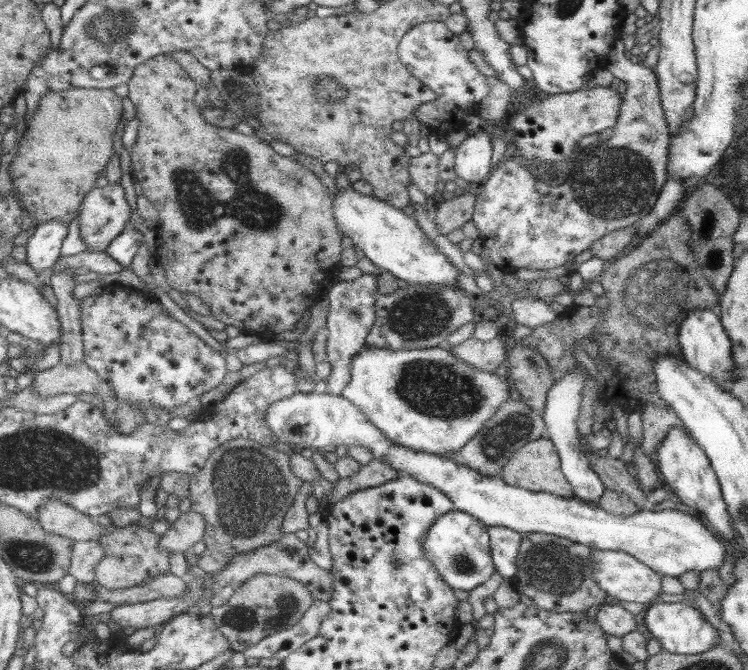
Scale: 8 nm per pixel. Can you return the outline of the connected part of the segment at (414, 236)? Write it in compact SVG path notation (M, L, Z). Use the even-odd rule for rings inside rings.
M337 188L333 199L336 226L345 238L352 239L358 248L380 270L390 272L409 286L452 287L458 277L457 269L418 226L417 221L403 210L386 204L373 195L356 192L353 188Z

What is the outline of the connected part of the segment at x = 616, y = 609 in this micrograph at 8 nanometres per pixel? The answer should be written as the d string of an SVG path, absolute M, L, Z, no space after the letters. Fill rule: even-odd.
M604 602L596 614L595 621L605 633L612 636L622 637L637 630L635 615L620 604L611 605Z

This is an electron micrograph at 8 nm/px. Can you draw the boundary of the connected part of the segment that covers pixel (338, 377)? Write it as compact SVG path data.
M362 274L352 282L339 281L326 292L329 312L327 316L326 361L330 363L331 374L326 379L326 394L338 396L350 383L350 365L352 359L365 348L366 337L376 320L376 297L378 292L378 275Z

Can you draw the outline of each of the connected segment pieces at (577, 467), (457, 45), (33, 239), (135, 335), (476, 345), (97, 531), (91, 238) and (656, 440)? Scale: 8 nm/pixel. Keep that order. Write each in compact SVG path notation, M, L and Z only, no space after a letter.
M578 371L570 372L564 378L557 380L556 384L552 385L547 392L545 407L540 413L546 430L548 430L548 438L556 447L561 462L561 471L571 484L575 498L592 506L598 506L599 498L606 488L600 477L592 470L589 458L582 450L584 440L579 435L576 424L583 403L584 380L585 376Z
M423 22L407 30L399 44L399 57L408 72L437 96L430 102L420 103L413 112L416 120L425 124L434 135L447 136L463 128L464 119L468 116L468 104L478 106L478 102L490 92L486 76L470 61L458 35L450 32L444 22Z
M49 220L31 230L26 244L26 263L38 274L54 268L61 257L61 247L67 237L69 226L59 220Z
M107 284L96 296L84 296L80 300L81 337L83 340L83 362L96 371L100 380L106 381L118 400L127 404L141 403L142 409L155 404L162 410L172 410L181 404L196 404L204 392L216 388L227 374L222 352L213 350L178 321L149 292L136 292L134 288L112 288Z
M473 336L454 347L450 346L448 350L456 356L456 360L462 360L464 364L470 364L476 370L495 374L496 368L505 364L509 346L507 337L482 342Z
M48 501L38 508L36 518L40 526L49 533L73 541L97 540L109 530L93 518L84 515L60 501Z
M108 183L104 187L95 186L89 190L82 201L78 236L86 243L89 251L105 251L105 249L122 234L131 216L130 204L124 197L124 189L120 184Z
M651 407L644 408L641 413L644 453L654 458L654 451L660 447L661 441L671 427L678 427L689 434L688 428L677 416L672 408L654 410Z

